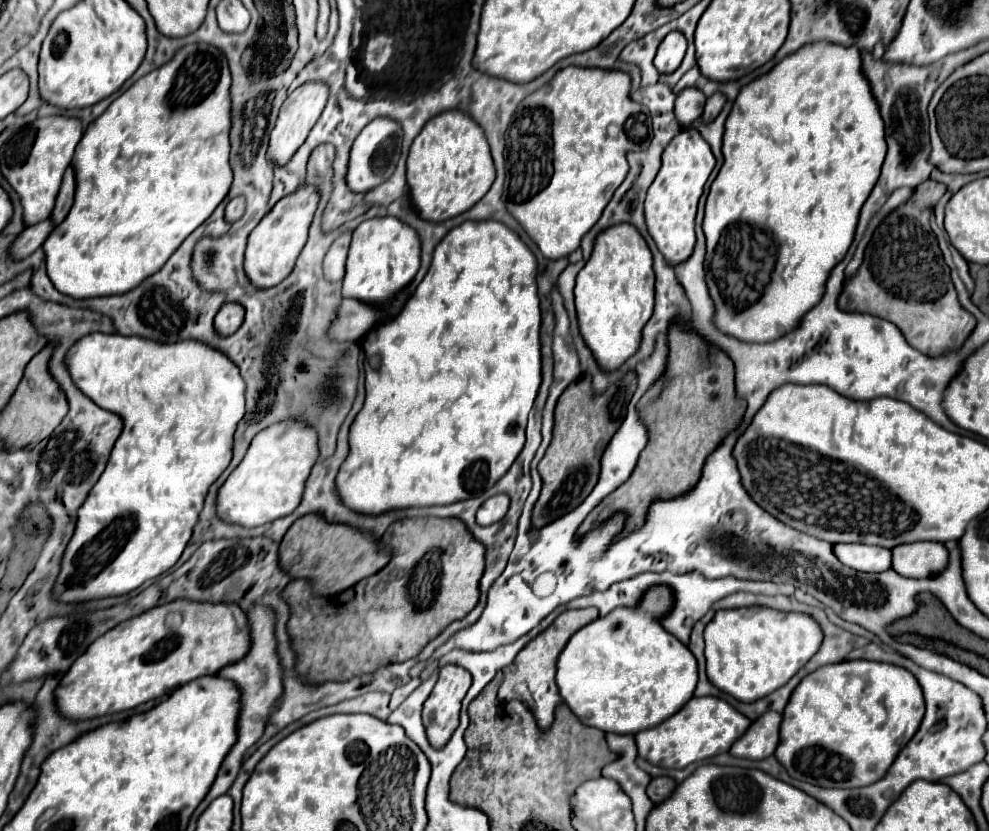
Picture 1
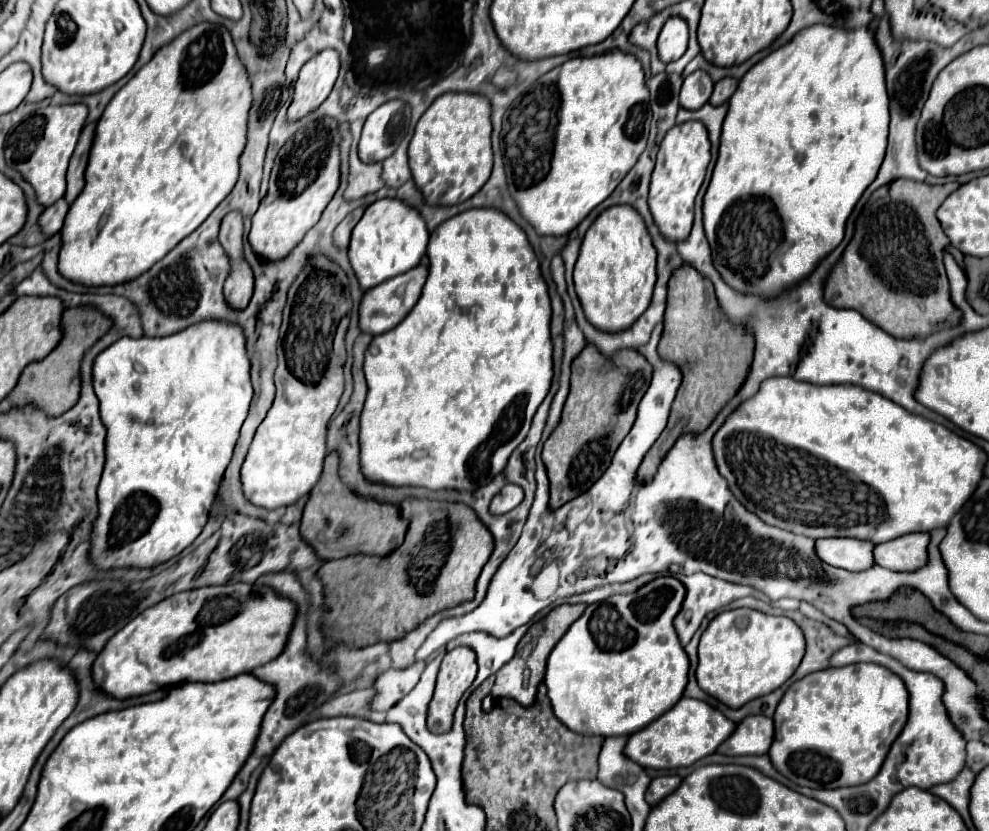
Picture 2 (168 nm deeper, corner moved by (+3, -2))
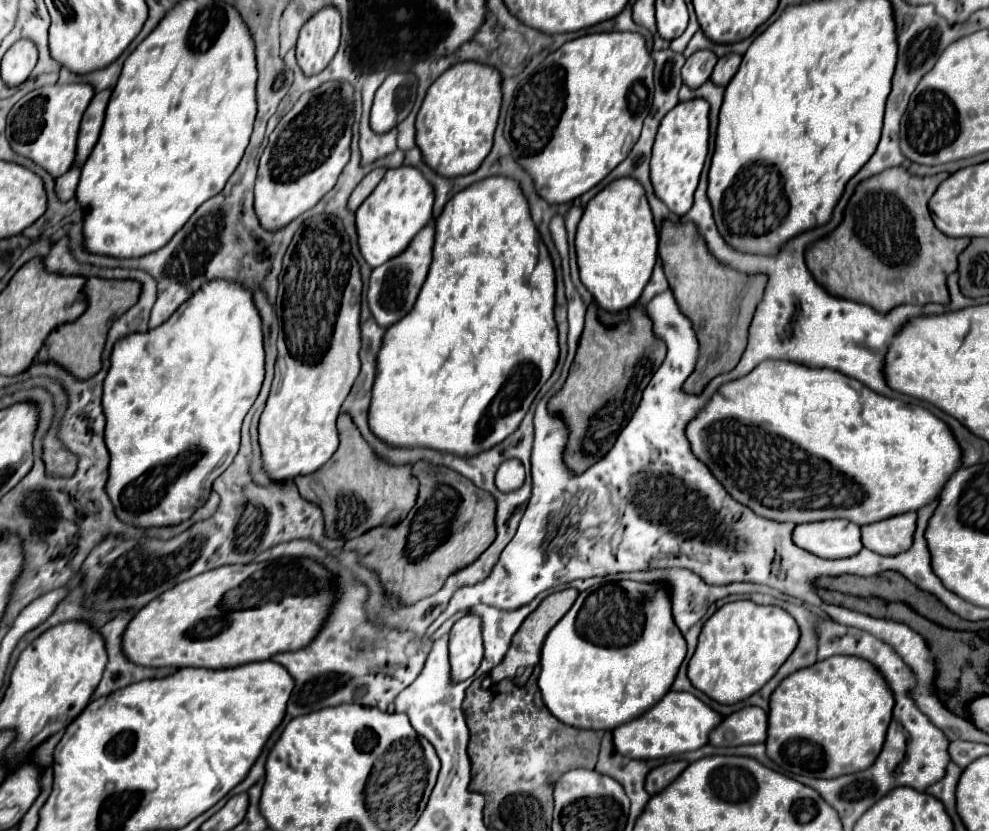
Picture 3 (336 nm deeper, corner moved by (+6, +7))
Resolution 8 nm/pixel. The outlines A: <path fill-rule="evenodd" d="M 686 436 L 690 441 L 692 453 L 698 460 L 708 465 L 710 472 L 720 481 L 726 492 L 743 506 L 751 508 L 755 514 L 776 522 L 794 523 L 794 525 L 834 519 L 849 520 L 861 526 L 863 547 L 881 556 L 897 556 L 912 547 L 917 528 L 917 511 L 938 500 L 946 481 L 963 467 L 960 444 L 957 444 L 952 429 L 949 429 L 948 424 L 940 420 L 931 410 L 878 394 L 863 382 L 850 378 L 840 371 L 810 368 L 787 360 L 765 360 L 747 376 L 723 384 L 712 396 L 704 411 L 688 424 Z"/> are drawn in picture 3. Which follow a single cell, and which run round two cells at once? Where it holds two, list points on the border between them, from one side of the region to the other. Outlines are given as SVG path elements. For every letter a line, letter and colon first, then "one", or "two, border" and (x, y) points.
A: two, border (916, 513), (907, 511), (861, 527)

